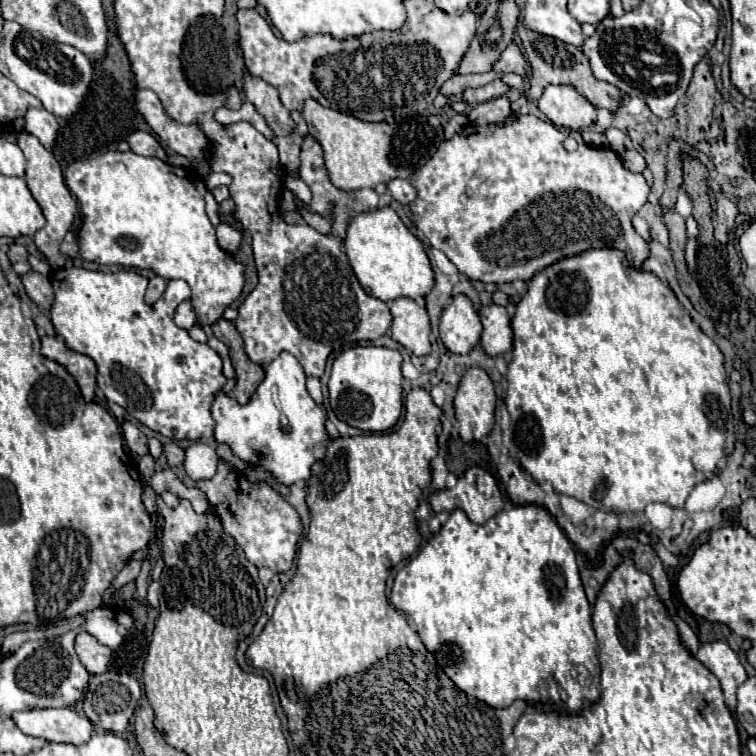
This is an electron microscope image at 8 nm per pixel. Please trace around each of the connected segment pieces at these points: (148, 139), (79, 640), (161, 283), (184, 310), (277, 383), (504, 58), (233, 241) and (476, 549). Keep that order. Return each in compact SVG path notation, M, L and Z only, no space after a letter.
M135 131L135 133L129 135L127 143L131 145L131 151L137 153L137 155L157 157L157 159L161 159L161 161L167 161L167 153L165 153L165 149L161 147L161 143L159 143L151 133Z
M79 631L75 637L75 651L85 665L85 669L91 675L105 673L111 659L111 649L101 645L95 637L91 637L87 631Z
M153 277L149 279L149 287L145 291L145 303L155 303L163 293L165 293L165 287L167 287L167 281L163 277Z
M183 301L175 311L175 323L183 329L191 329L197 323L197 313L191 305L191 301Z
M281 353L267 367L265 381L257 387L257 391L253 393L253 397L247 405L239 405L235 399L227 397L225 393L219 393L215 397L211 413L217 421L217 425L215 425L217 443L229 445L233 449L233 453L237 457L241 457L243 461L259 463L261 467L271 471L277 481L281 481L285 485L293 485L297 481L307 481L307 477L311 477L311 465L315 465L315 461L321 461L327 453L327 441L329 441L329 433L325 427L327 409L323 405L317 405L311 399L311 395L307 393L303 367L291 353Z
M511 41L511 43L505 47L505 51L501 53L499 61L493 65L493 71L497 71L497 73L517 73L517 75L521 75L521 77L527 75L525 55L523 55L521 47L519 47L515 41Z
M227 223L217 225L217 239L219 239L219 245L229 253L235 253L241 245L241 233Z
M521 505L521 507L511 507L509 511L497 513L493 519L489 519L485 525L475 525L469 521L469 517L461 511L455 509L449 517L449 521L441 527L441 531L429 539L429 543L397 573L395 585L391 591L391 603L403 611L413 623L415 629L427 647L429 653L437 659L439 667L447 673L447 677L469 697L475 697L477 701L483 701L491 705L493 709L505 709L509 707L515 699L523 699L529 703L561 703L561 709L567 713L579 713L581 709L593 705L599 695L599 655L597 655L597 639L595 631L591 625L591 605L585 597L579 569L577 569L577 559L575 559L575 549L567 535L559 529L551 513L539 505Z

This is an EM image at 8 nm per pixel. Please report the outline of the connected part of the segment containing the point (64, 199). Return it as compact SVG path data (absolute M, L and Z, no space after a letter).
M21 131L21 133L17 133L17 145L23 149L23 153L27 157L27 175L25 175L25 179L27 179L29 191L35 197L35 201L39 203L39 207L43 209L43 215L47 219L45 227L35 233L35 245L47 257L47 261L51 265L59 267L61 261L63 261L63 257L59 253L59 245L61 245L65 233L73 225L73 219L75 219L75 213L77 213L77 199L71 195L71 191L67 189L67 185L63 181L63 173L61 173L59 161L55 159L55 155L51 151L47 151L39 143L37 137L33 137L27 131Z

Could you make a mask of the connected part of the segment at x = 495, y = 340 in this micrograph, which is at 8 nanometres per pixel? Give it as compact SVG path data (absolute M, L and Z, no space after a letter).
M489 305L479 309L483 333L481 333L481 345L483 349L497 357L503 353L509 353L513 349L513 329L511 329L511 315L505 307Z

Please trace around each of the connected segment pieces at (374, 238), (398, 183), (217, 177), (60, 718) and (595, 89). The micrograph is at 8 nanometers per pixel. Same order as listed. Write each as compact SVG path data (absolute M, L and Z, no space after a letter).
M391 207L355 215L347 227L345 253L363 289L385 303L399 297L423 299L435 285L431 261L421 241L405 227Z
M393 179L387 189L401 205L409 205L417 197L417 189L407 179Z
M211 173L207 177L207 187L211 187L211 189L215 189L219 185L229 185L229 183L231 183L231 175L229 173Z
M69 707L21 711L13 719L23 733L55 743L85 745L93 733L91 721Z
M519 27L517 29L519 33L519 39L521 39L521 45L523 45L523 51L529 59L529 65L531 65L531 87L529 87L529 101L537 101L543 93L543 89L547 85L571 85L575 87L583 97L587 97L587 101L591 105L595 105L597 109L607 109L607 111L617 111L619 105L623 105L623 93L621 89L617 89L615 85L609 85L605 81L599 81L593 77L591 73L591 67L589 67L589 61L587 57L583 55L581 49L573 47L573 45L567 45L563 41L557 41L553 37L545 37L545 35L539 35L527 27Z

